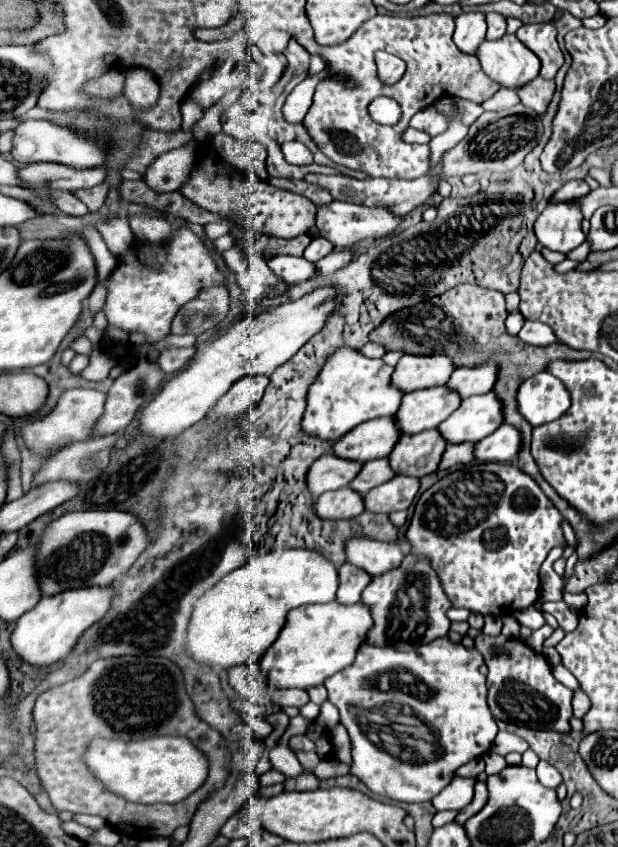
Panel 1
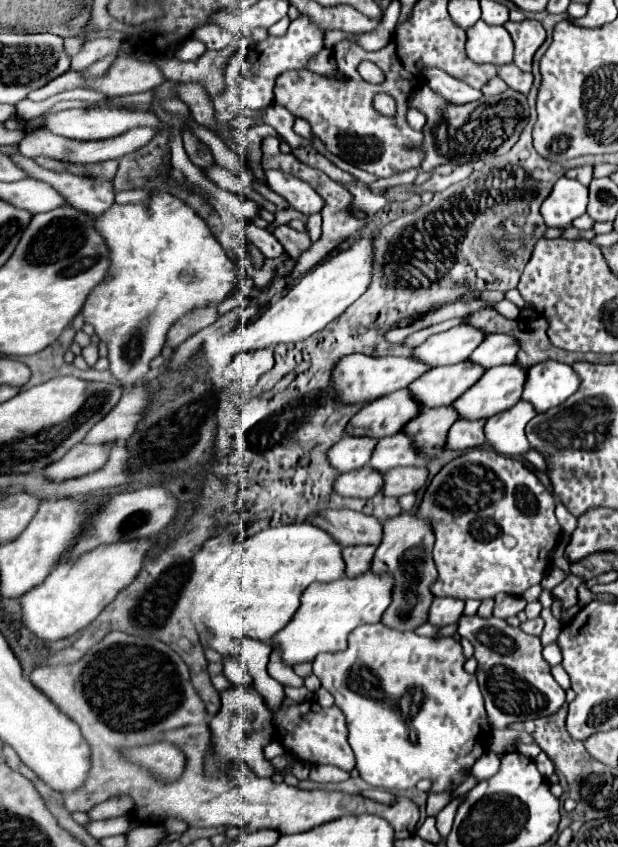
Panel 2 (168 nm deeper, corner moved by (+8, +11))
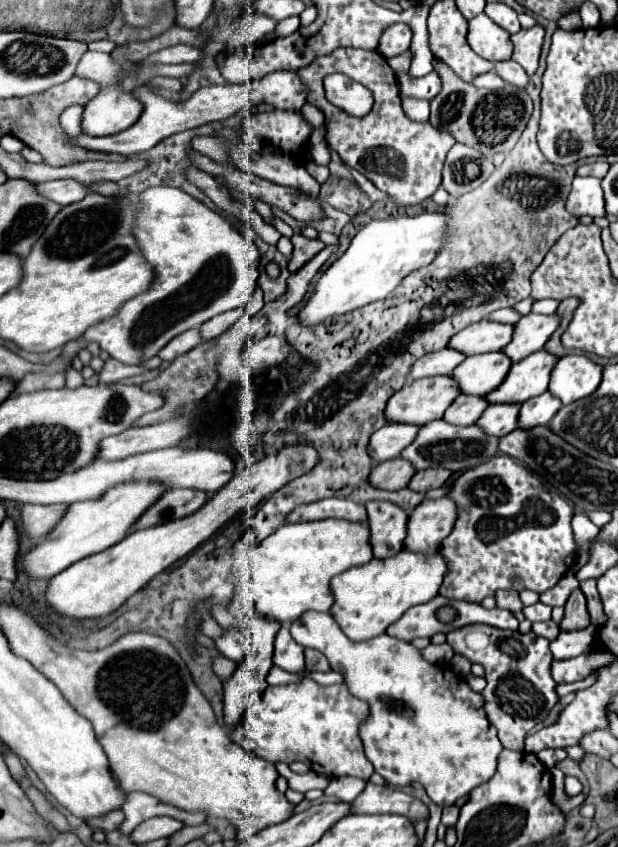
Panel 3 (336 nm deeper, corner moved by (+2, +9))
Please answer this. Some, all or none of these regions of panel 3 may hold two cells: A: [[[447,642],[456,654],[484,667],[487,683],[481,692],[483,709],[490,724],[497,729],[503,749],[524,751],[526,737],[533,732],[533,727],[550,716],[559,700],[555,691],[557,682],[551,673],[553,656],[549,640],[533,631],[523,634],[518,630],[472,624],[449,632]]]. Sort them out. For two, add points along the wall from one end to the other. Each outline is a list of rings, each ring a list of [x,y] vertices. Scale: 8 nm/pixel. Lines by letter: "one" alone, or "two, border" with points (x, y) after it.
A: one

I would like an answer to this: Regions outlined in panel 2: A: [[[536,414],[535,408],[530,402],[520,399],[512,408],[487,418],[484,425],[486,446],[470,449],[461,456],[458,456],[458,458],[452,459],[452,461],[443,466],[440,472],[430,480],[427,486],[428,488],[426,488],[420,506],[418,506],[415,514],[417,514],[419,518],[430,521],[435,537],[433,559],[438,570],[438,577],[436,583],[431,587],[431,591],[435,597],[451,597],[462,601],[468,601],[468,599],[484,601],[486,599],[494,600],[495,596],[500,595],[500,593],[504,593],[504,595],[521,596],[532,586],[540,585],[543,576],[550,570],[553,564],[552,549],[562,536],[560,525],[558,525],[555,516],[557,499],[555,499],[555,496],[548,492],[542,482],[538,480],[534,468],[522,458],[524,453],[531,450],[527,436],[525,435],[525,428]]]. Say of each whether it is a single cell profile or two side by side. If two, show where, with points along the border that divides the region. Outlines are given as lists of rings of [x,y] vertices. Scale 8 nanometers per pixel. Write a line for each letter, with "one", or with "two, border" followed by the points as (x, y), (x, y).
A: two, border (486, 446), (505, 455), (521, 458)

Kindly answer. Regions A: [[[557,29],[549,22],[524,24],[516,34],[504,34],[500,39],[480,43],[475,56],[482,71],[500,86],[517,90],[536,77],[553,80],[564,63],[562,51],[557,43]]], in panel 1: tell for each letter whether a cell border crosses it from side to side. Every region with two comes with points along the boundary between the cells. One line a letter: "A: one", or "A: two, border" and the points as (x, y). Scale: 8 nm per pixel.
A: two, border (515, 35), (539, 61), (539, 70), (537, 72), (539, 76)

